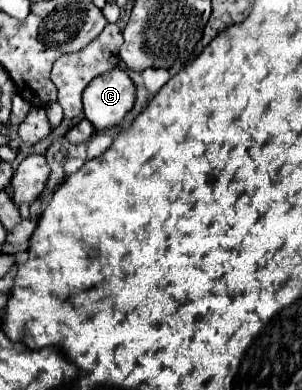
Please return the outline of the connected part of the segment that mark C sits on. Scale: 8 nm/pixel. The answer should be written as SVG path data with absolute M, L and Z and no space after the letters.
M111 69L95 77L83 93L85 117L97 131L115 127L135 103L135 85L123 69Z

